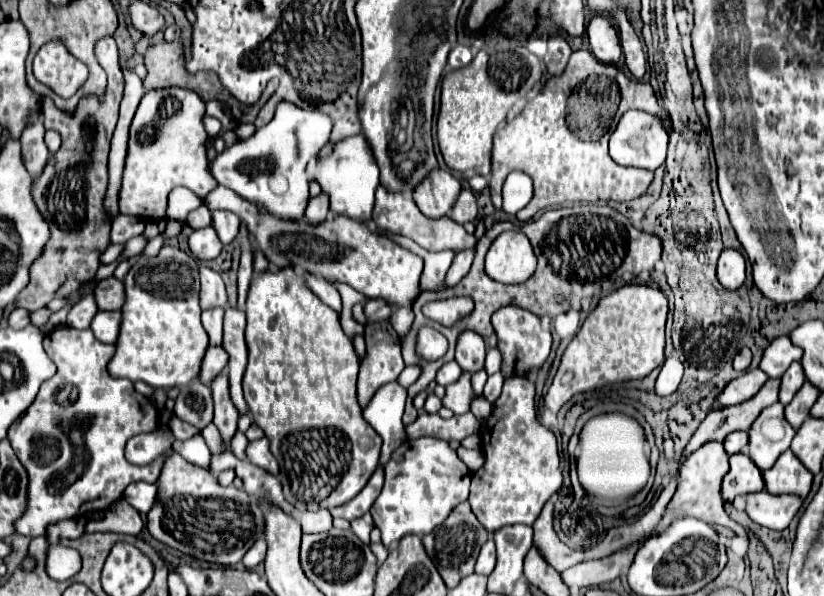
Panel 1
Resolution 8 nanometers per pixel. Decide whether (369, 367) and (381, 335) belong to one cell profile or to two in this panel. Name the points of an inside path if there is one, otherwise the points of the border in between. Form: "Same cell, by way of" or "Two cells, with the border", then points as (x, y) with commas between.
Same cell, by way of (374, 351)

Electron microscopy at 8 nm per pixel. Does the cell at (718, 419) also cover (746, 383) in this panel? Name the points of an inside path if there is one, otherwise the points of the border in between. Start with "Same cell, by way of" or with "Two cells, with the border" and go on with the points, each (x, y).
Two cells, with the border (710, 411), (729, 409), (730, 407), (741, 405), (741, 402), (749, 401), (761, 390), (763, 384), (768, 379)

